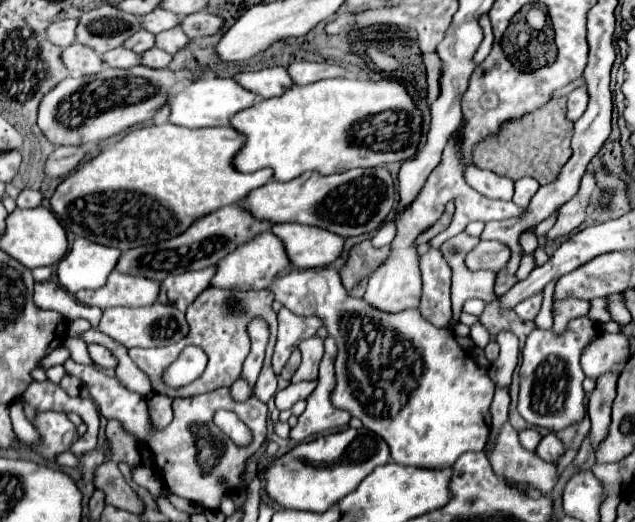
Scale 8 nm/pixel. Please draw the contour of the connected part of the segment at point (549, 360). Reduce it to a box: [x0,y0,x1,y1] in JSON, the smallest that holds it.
[519,318,601,432]

